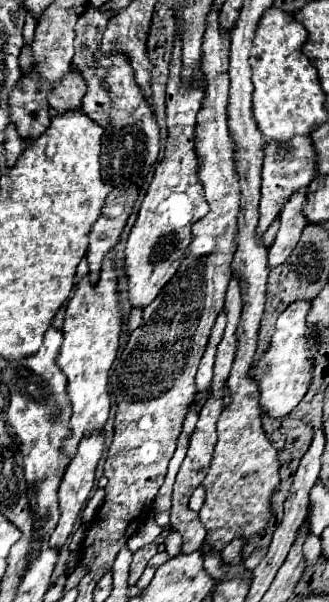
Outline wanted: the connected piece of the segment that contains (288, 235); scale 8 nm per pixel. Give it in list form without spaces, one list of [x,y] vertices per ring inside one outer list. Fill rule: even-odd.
[[[305,190],[291,194],[291,198],[285,202],[285,206],[279,214],[279,232],[275,236],[273,246],[269,248],[269,268],[285,262],[285,258],[289,258],[293,246],[297,246],[301,230],[305,228],[305,222],[307,222],[307,218],[303,216],[305,202],[307,202]]]

